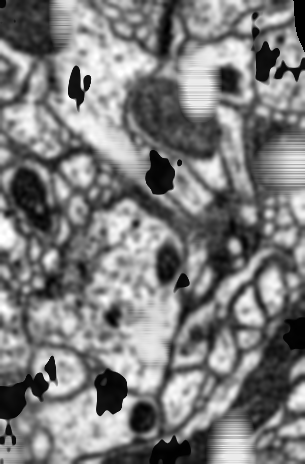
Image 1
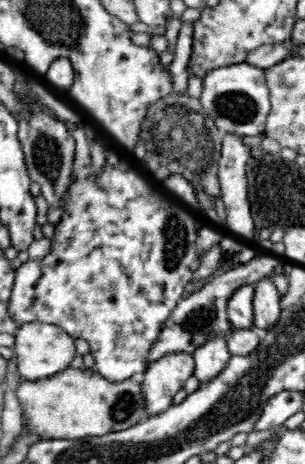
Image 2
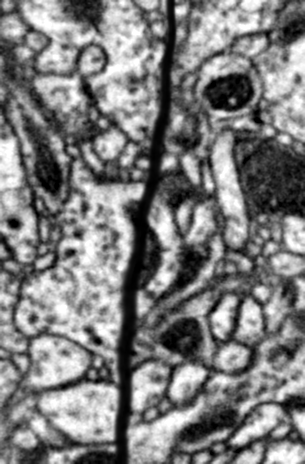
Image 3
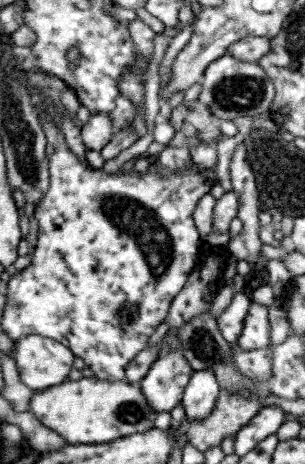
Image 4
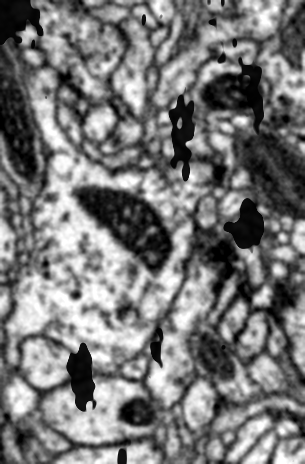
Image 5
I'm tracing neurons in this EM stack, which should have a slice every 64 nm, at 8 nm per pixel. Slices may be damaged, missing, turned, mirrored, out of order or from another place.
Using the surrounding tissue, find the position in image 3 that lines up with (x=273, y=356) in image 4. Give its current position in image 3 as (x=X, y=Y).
(x=266, y=355)

